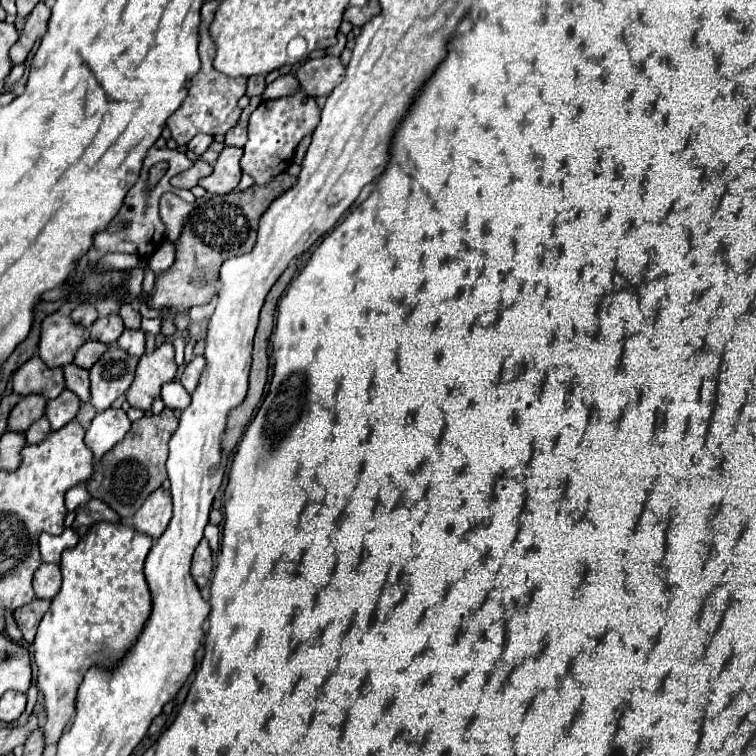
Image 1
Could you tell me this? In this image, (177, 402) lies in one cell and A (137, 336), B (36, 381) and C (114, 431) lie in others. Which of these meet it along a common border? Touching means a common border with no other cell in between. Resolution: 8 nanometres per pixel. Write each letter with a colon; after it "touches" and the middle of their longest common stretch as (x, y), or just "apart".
A: apart
B: apart
C: apart

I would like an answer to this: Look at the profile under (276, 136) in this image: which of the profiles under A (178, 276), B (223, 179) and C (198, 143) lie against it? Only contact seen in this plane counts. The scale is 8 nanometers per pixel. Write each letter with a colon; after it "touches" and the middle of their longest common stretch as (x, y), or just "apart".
A: touches (271, 181)
B: touches (240, 160)
C: apart

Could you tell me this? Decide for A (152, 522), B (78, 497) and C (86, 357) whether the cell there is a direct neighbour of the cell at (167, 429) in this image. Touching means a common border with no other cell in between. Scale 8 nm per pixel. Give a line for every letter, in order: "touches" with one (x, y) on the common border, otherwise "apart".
A: touches (143, 503)
B: touches (89, 490)
C: apart

